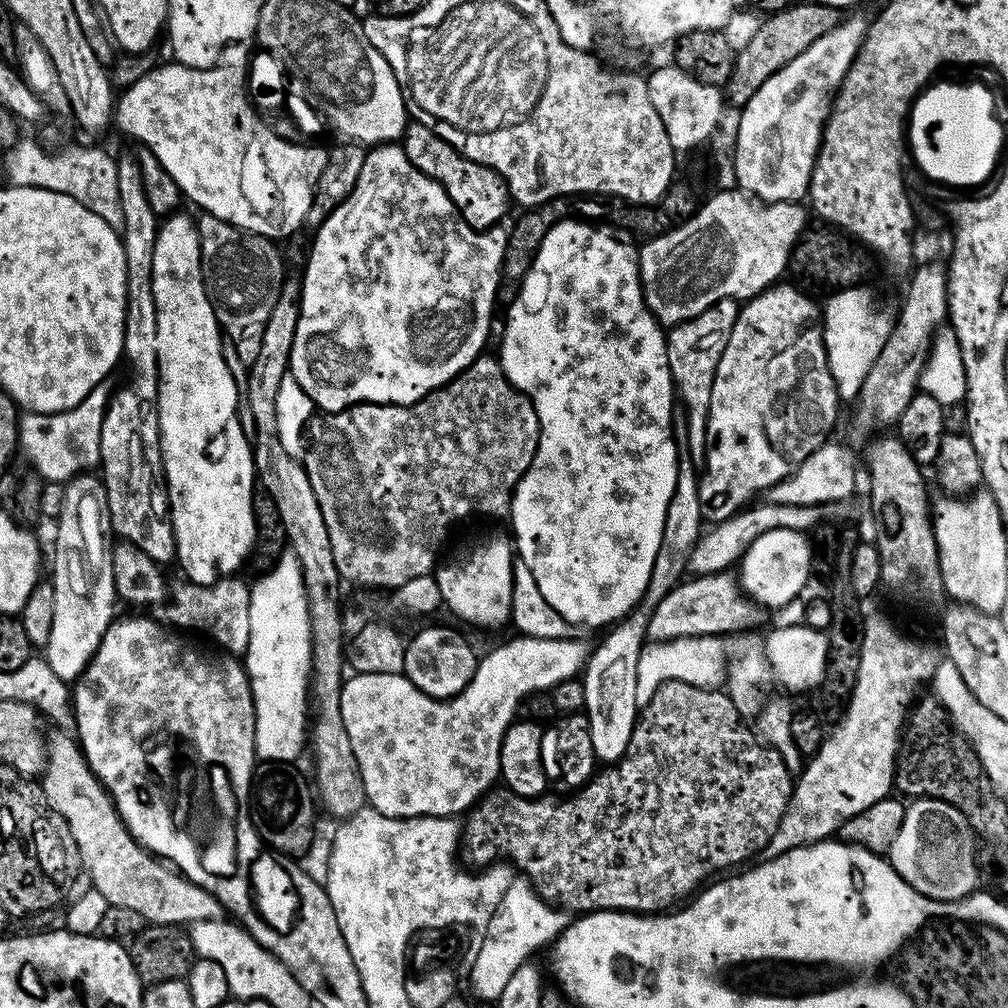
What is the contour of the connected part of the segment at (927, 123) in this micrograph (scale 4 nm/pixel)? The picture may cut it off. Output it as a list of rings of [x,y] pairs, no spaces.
[[[933,84],[916,97],[914,108],[915,111],[906,124],[906,143],[915,167],[932,172],[932,177],[956,180],[956,184],[966,184],[970,188],[978,186],[991,174],[992,167],[1000,156],[1000,147],[1004,144],[1004,132],[1000,129],[997,108],[988,105],[978,94],[978,90],[960,85]]]

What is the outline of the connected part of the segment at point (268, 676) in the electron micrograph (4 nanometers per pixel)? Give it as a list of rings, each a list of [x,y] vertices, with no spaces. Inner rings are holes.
[[[285,554],[272,569],[265,571],[257,584],[251,585],[250,642],[242,663],[252,685],[252,701],[256,707],[256,755],[264,762],[292,762],[306,748],[306,720],[304,724],[304,684],[312,667],[310,637],[308,635],[308,599],[304,589],[304,575],[295,556]]]

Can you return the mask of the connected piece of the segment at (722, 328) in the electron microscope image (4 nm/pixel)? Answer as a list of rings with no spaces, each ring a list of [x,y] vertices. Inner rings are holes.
[[[734,300],[714,302],[702,314],[667,329],[668,369],[672,372],[672,383],[675,391],[684,399],[684,408],[688,422],[688,447],[692,456],[703,457],[708,440],[708,411],[710,410],[711,390],[714,386],[714,374],[718,362],[724,357],[726,342],[734,330],[741,305]]]

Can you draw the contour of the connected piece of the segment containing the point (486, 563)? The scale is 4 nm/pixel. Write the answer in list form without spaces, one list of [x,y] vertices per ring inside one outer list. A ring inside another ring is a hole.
[[[505,536],[490,537],[485,544],[478,545],[469,554],[468,560],[461,564],[452,564],[449,568],[441,567],[434,576],[440,599],[444,604],[448,603],[449,610],[472,624],[481,624],[484,628],[507,625],[512,615],[514,544]]]

